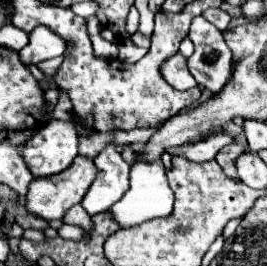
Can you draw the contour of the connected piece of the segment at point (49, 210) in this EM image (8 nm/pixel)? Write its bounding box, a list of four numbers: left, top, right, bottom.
[26,155,94,221]

